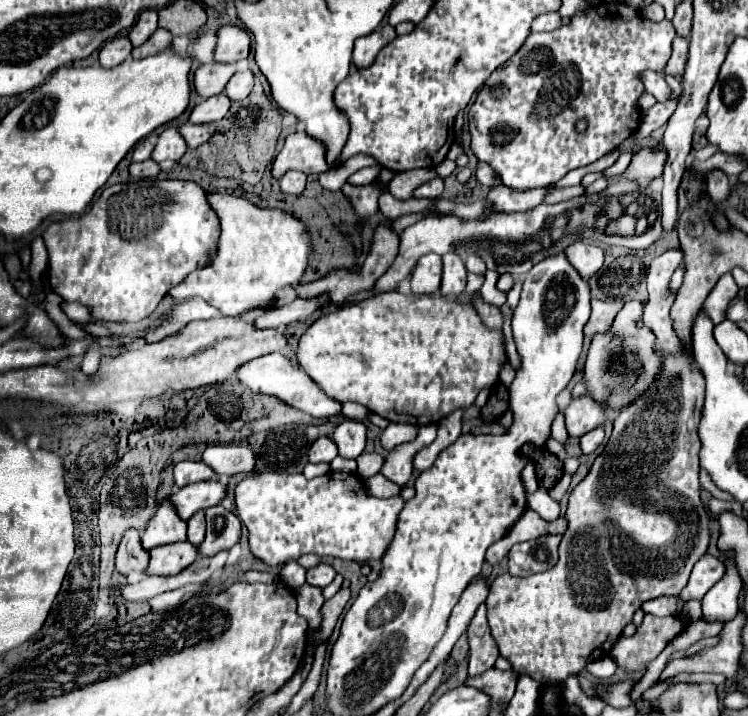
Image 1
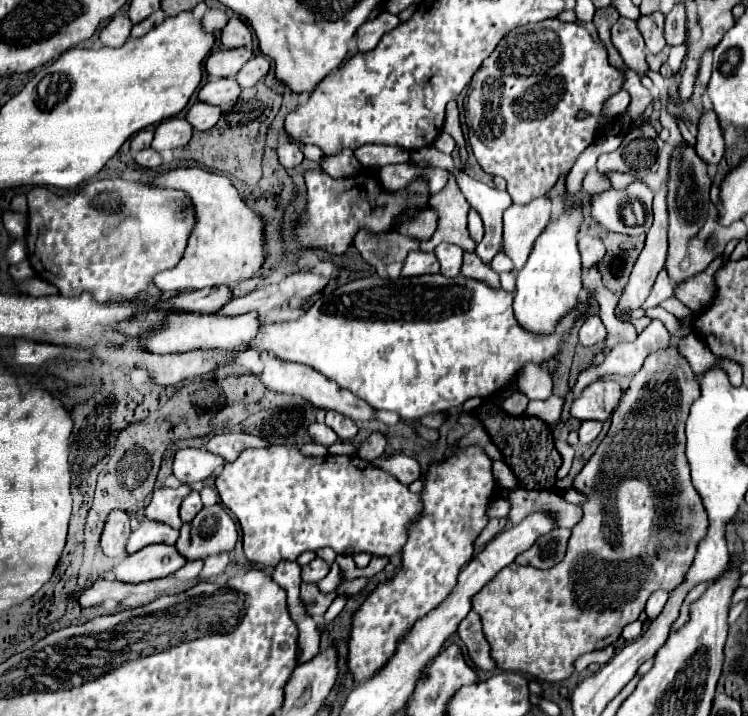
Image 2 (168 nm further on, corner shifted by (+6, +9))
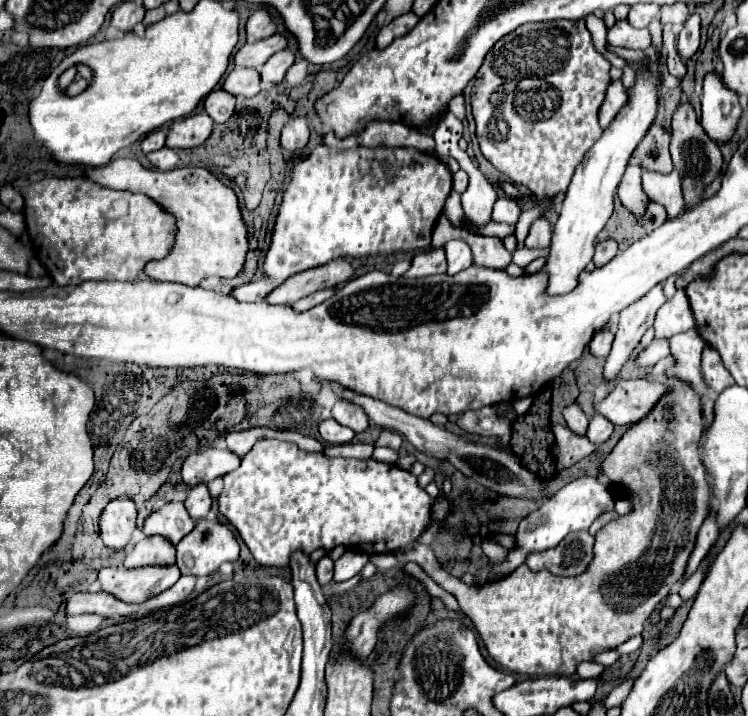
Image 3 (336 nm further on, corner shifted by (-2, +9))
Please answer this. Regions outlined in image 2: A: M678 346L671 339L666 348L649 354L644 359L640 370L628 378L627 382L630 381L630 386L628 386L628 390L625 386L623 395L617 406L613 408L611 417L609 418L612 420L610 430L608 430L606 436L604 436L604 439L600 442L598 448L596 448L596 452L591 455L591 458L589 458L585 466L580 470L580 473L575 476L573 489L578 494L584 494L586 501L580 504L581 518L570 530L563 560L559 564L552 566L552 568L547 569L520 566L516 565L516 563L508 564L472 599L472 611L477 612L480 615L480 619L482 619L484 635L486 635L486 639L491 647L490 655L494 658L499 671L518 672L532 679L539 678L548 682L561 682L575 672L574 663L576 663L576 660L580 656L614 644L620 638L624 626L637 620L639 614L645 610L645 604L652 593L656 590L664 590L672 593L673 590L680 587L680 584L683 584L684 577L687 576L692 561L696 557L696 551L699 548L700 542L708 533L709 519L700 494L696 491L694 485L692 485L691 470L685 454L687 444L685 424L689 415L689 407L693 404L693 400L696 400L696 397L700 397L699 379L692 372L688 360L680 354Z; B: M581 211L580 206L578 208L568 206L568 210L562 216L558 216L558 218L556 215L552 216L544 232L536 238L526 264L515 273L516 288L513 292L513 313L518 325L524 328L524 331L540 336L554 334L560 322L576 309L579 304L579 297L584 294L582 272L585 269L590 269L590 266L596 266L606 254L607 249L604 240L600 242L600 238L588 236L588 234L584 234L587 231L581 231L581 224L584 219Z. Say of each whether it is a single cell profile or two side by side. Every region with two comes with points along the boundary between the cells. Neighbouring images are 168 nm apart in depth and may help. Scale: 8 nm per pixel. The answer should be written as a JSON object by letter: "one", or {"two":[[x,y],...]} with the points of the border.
{"A":"one","B":{"two":[[581,231],[576,236],[576,247],[580,256],[580,265],[584,269]]}}

